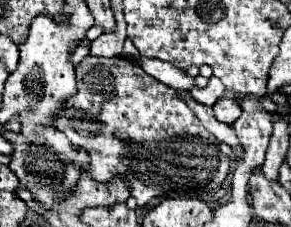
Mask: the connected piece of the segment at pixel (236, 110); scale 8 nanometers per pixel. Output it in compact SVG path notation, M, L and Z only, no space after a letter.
M222 98L222 100L218 100L218 102L214 104L214 114L216 114L216 118L218 118L220 122L224 122L224 124L230 126L234 120L240 118L242 108L240 108L240 104L238 104L236 100L232 100L232 98Z

